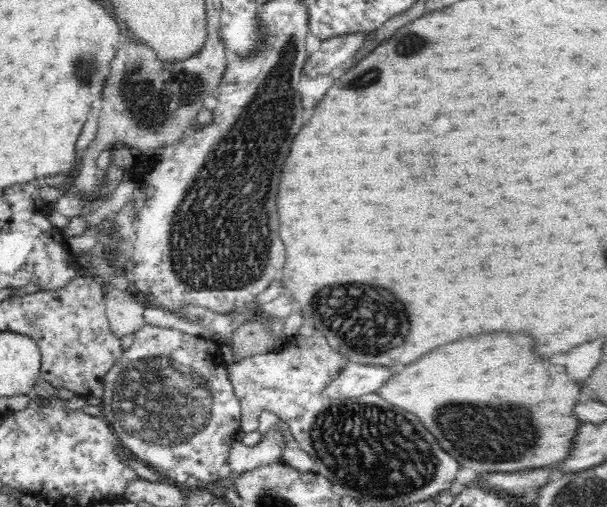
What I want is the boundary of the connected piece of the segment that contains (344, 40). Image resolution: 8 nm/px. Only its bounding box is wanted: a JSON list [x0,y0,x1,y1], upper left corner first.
[303,33,368,79]

